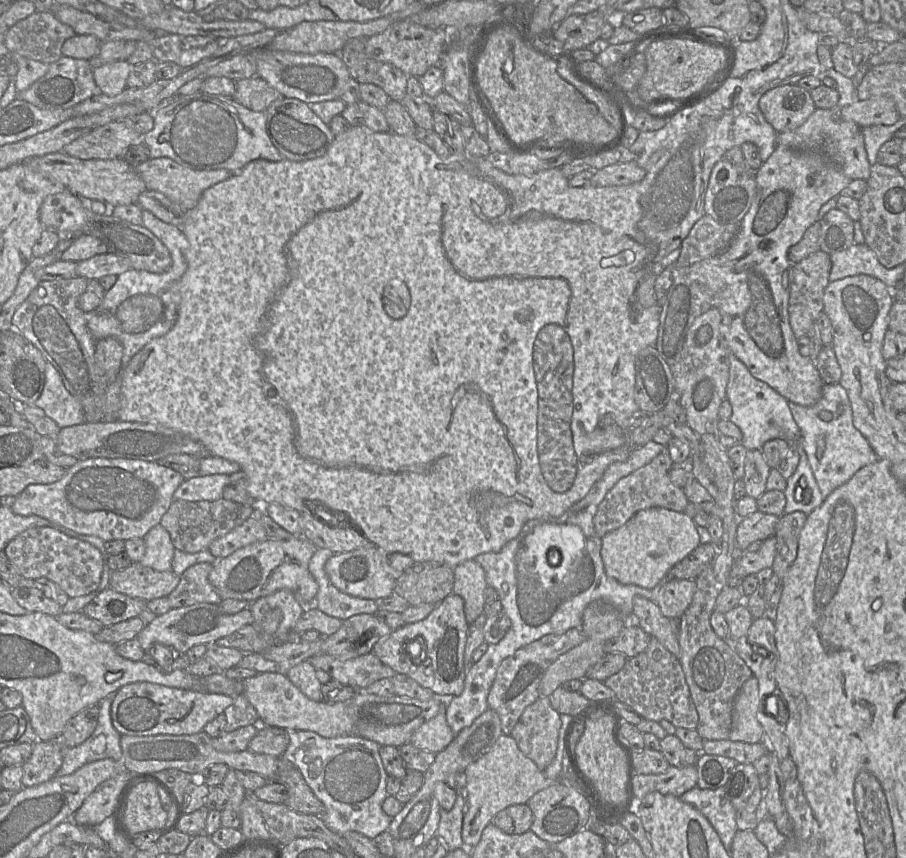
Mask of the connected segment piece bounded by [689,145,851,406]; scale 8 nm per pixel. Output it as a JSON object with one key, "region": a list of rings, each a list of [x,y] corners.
{"region":[[[784,145],[776,146],[769,159],[755,171],[755,177],[756,193],[735,238],[720,254],[689,267],[689,276],[710,291],[712,305],[722,315],[721,333],[729,350],[746,365],[750,373],[788,401],[813,406],[821,399],[825,383],[810,358],[799,352],[798,339],[790,325],[790,268],[794,263],[789,260],[788,251],[817,221],[820,208],[830,199],[837,198],[851,179],[822,154],[798,151]]]}

